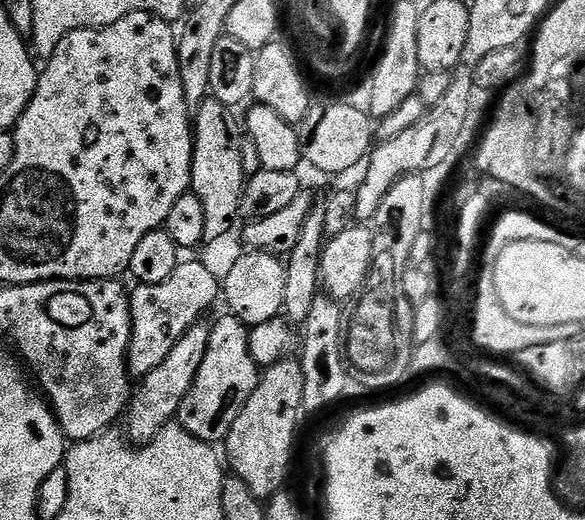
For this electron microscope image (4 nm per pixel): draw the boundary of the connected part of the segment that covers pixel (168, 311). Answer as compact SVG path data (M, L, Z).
M181 261L162 284L137 285L130 294L132 304L132 339L128 345L128 372L133 379L145 378L166 356L186 331L221 297L222 282L204 262Z

